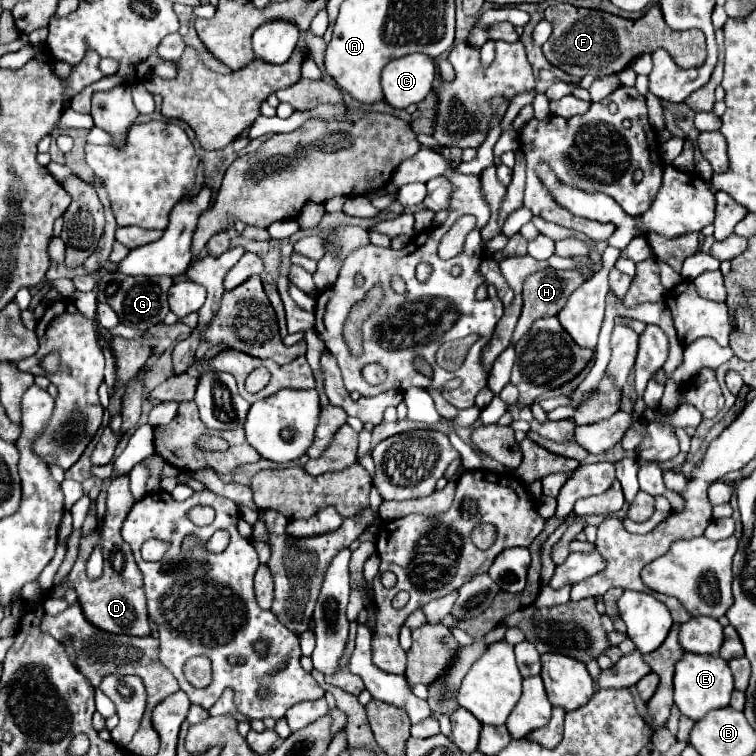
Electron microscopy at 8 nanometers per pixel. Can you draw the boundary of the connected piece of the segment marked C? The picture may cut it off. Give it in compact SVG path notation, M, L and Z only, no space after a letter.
M409 54L399 60L391 60L381 74L385 100L393 108L419 104L431 92L433 78L435 64L425 54Z

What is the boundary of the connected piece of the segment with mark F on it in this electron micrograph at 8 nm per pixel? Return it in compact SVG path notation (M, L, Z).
M559 2L545 10L545 18L553 24L553 34L543 44L543 54L553 66L561 68L563 72L575 78L583 78L587 74L591 76L617 74L625 70L639 54L645 52L651 54L659 48L675 56L677 58L675 64L681 68L703 66L707 58L705 34L701 34L701 30L687 30L687 32L671 30L663 20L659 4L651 6L649 12L639 20L625 20L607 12L575 8L569 2Z

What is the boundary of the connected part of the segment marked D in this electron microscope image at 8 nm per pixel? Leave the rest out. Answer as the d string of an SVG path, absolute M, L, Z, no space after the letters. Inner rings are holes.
M121 476L121 478L111 480L111 484L107 486L107 512L105 512L101 530L95 530L87 538L81 540L79 558L73 566L73 570L69 572L69 580L77 590L85 618L89 618L89 622L93 622L97 628L111 632L111 634L149 636L151 626L149 626L149 616L147 616L147 606L145 606L143 576L133 560L131 548L121 538L121 526L123 526L123 520L127 518L131 506L133 506L133 496L129 492L129 478ZM97 544L101 544L105 564L103 564L103 574L97 580L91 580L91 578L87 578L85 564L89 560L91 550Z

